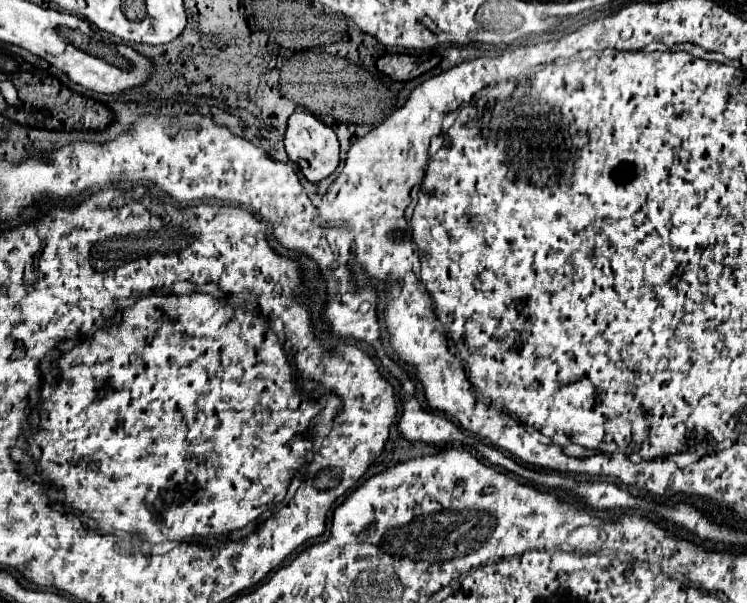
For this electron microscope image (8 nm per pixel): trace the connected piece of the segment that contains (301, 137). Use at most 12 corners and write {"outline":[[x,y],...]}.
{"outline":[[290,115],[284,147],[312,183],[338,167],[336,133]]}

